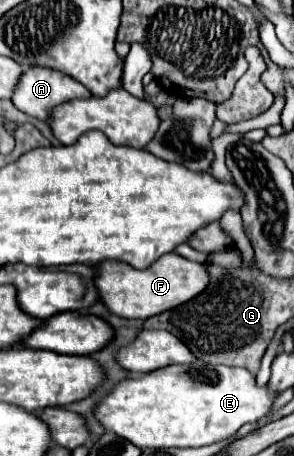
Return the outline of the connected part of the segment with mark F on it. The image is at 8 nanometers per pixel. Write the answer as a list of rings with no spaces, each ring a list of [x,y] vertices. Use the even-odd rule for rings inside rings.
[[[168,253],[154,261],[148,269],[140,271],[132,265],[120,261],[104,261],[98,265],[96,285],[100,291],[100,301],[116,315],[126,319],[148,319],[160,315],[168,309],[178,307],[202,293],[210,283],[210,275],[204,263],[188,261],[178,253]]]

